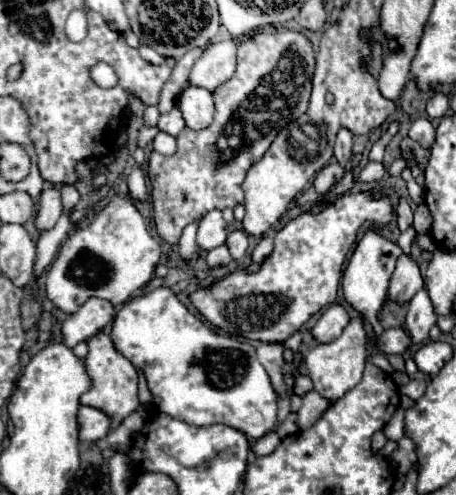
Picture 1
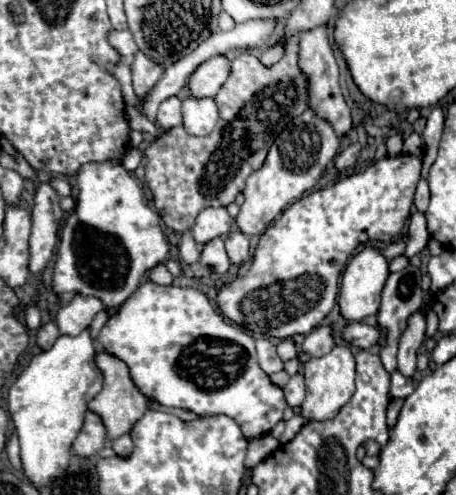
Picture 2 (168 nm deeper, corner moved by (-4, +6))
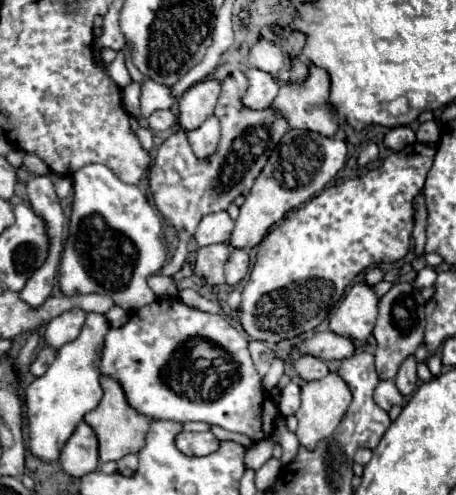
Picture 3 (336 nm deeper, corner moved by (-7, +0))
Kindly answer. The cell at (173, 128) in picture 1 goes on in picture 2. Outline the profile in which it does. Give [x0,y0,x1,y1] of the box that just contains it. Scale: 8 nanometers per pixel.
[157,96,183,130]

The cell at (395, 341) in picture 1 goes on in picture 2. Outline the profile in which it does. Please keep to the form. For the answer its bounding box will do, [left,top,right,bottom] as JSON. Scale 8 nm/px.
[343,322,381,350]

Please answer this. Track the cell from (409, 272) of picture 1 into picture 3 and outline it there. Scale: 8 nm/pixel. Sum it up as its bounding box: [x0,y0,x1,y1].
[374,282,426,380]

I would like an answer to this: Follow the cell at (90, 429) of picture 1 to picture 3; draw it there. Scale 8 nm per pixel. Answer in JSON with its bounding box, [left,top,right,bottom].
[60,422,98,478]

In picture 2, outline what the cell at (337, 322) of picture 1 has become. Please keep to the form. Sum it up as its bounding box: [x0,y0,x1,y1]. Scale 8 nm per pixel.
[303,326,335,356]

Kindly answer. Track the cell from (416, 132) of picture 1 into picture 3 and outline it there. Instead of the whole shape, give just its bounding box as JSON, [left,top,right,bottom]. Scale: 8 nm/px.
[416,120,440,144]

